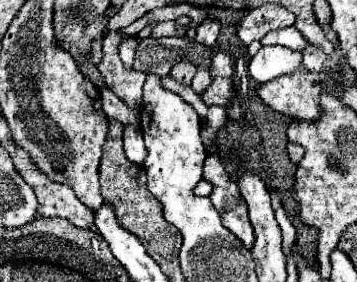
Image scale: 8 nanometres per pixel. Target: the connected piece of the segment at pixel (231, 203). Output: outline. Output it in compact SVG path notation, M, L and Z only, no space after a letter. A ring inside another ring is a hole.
M213 154L207 156L205 168L203 168L203 178L215 186L209 198L211 198L213 206L219 210L219 214L223 218L223 226L229 228L237 238L241 238L245 248L251 250L253 242L255 242L255 232L253 232L253 226L247 216L245 200L241 198L241 194L237 190L237 182L225 174L225 168L217 156L213 156Z

